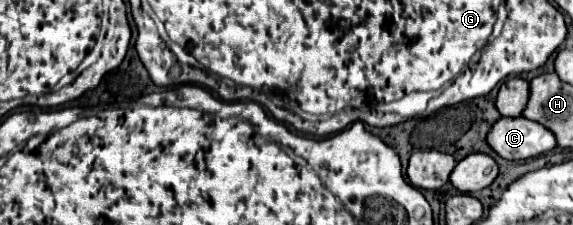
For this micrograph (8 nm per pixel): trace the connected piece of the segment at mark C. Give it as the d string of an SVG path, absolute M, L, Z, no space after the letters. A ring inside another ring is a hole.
M500 118L486 136L488 146L504 160L536 158L556 148L554 134L542 124L518 118Z

